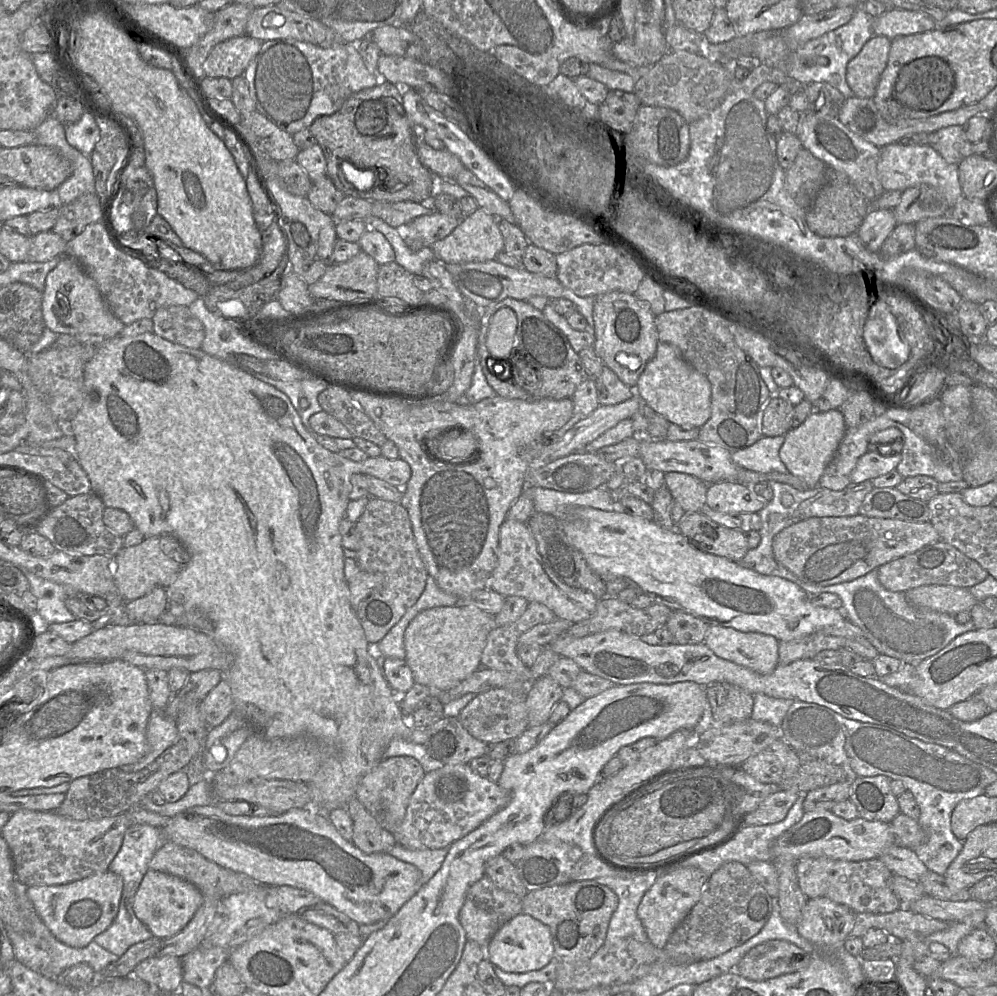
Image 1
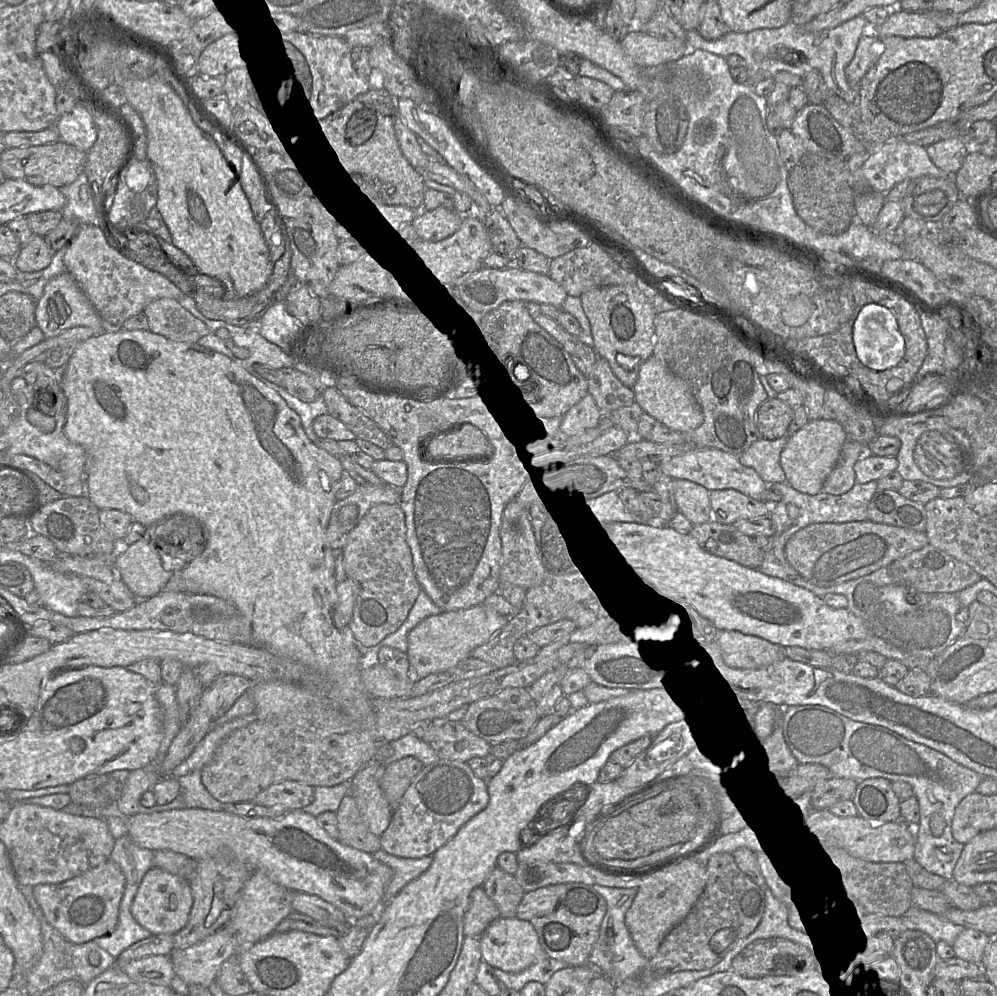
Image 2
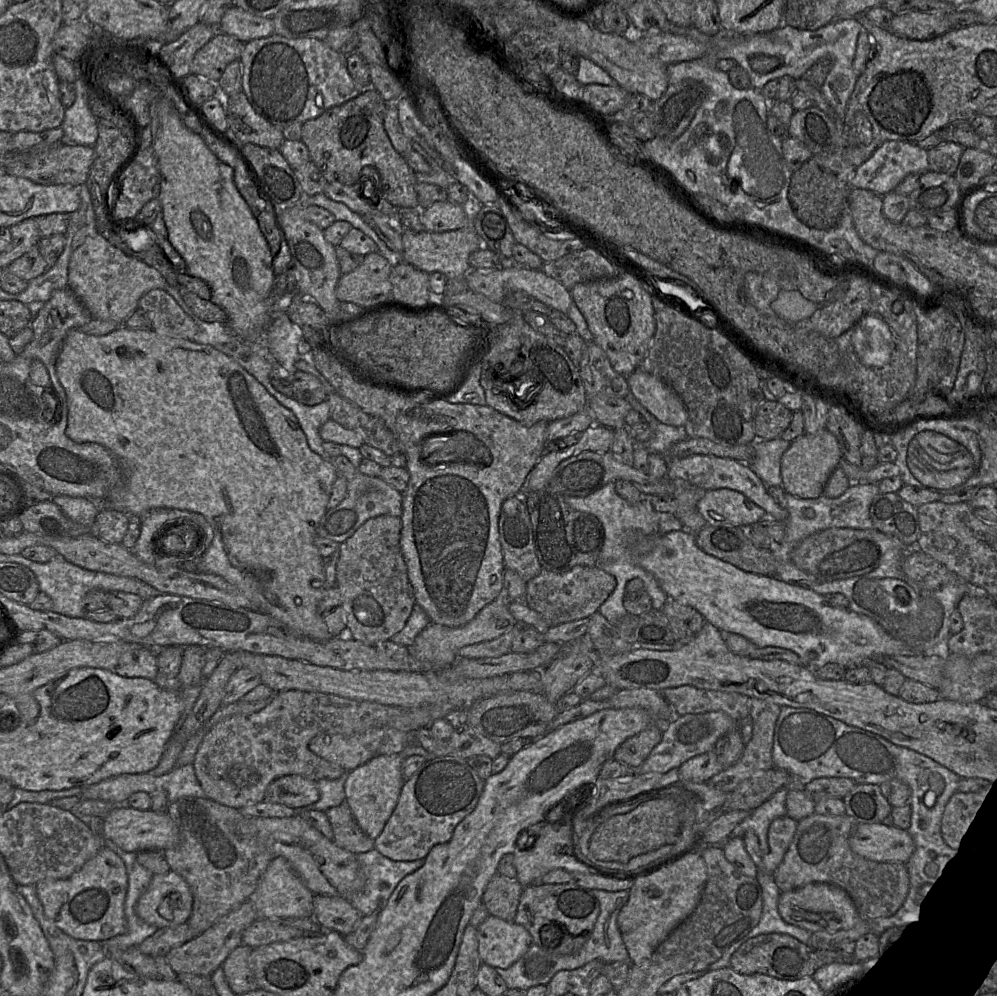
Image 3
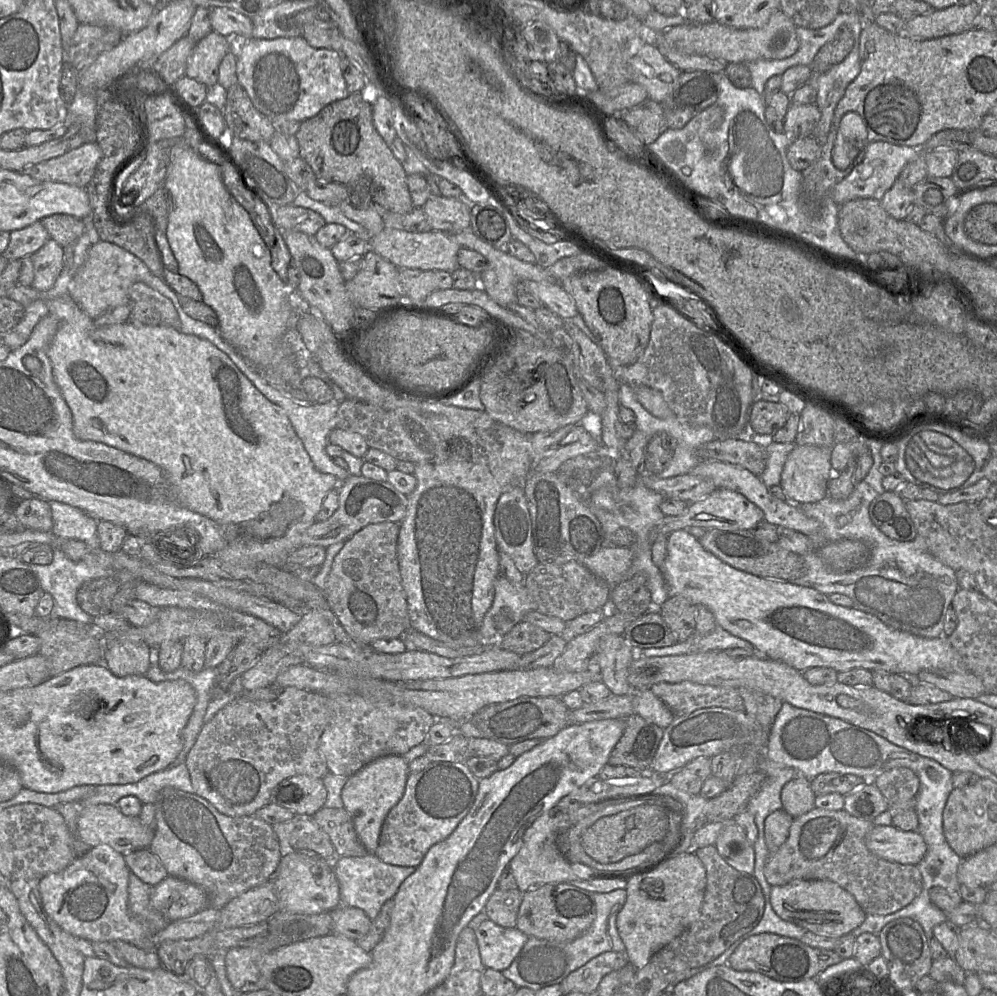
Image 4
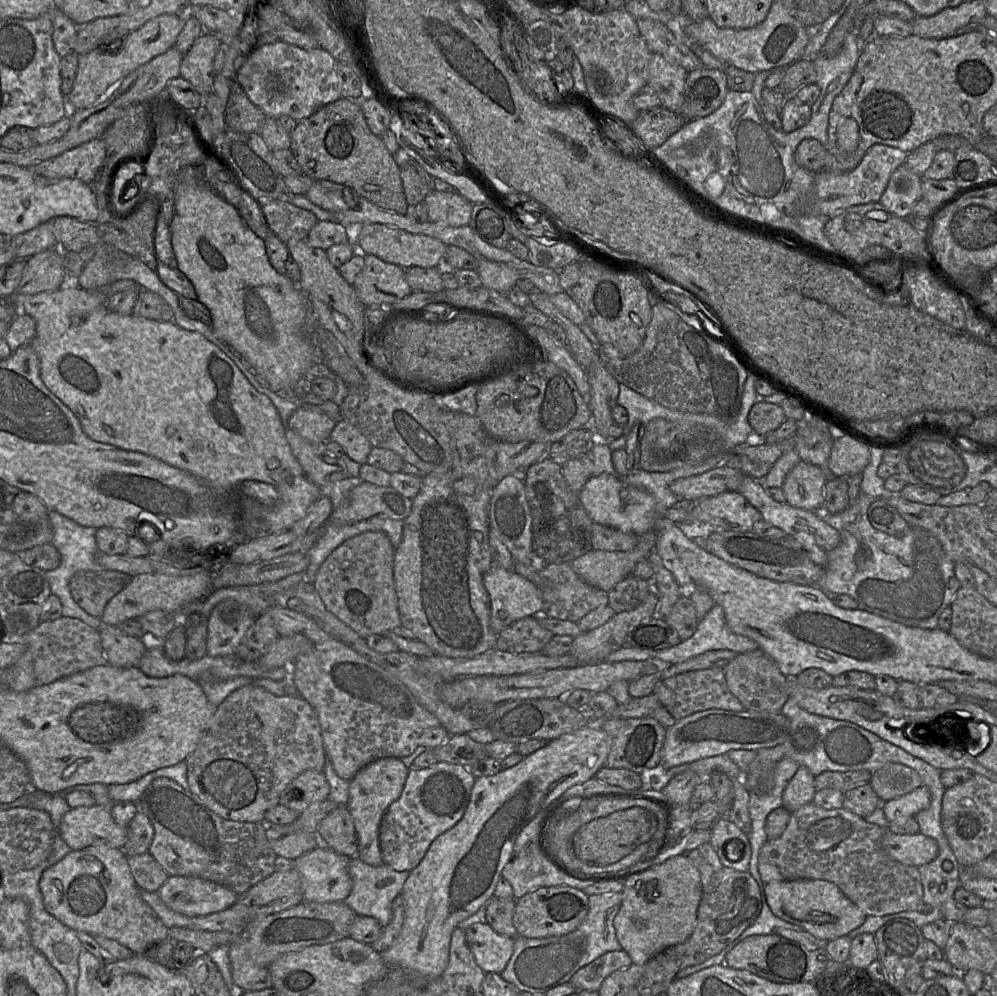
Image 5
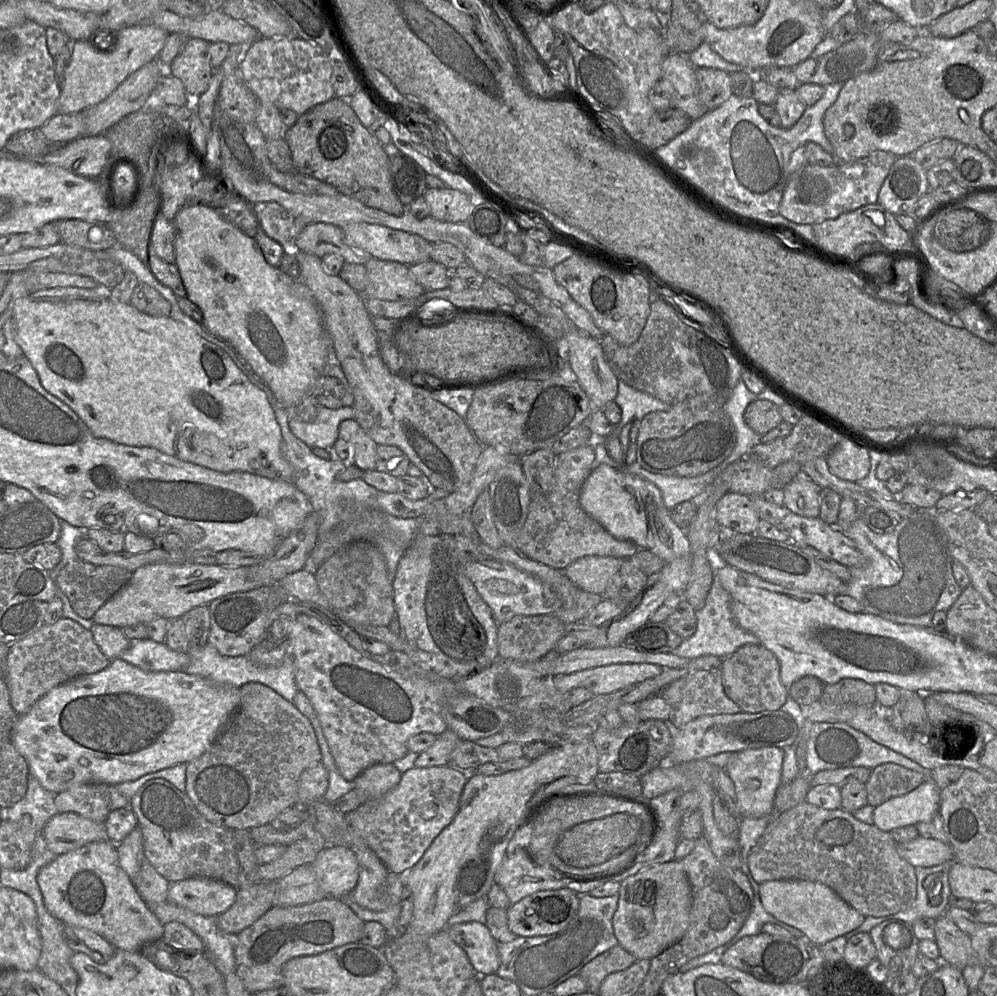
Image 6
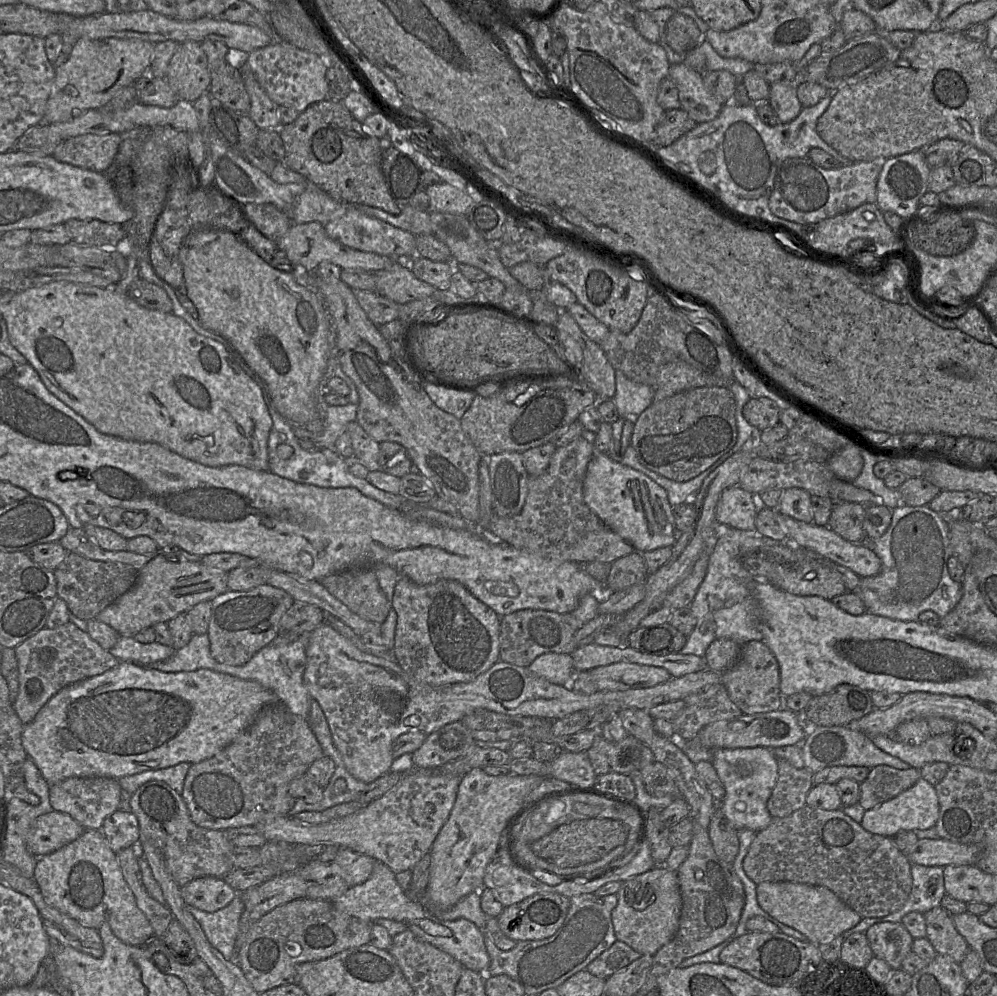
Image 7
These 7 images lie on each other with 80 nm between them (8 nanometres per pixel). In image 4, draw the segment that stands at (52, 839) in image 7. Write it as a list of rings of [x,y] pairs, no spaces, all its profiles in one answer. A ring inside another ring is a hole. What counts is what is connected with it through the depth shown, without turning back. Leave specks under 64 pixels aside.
[[[99,804],[81,807],[74,834],[89,847],[108,845],[117,852],[127,855],[136,850],[149,848],[155,831],[144,825],[138,816],[124,815],[117,805]]]

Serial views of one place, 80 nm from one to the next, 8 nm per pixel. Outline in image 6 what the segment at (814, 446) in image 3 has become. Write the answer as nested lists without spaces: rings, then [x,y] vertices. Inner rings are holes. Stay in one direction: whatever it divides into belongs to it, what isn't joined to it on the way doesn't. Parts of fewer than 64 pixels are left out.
[[[801,471],[784,488],[783,505],[791,512],[807,517],[819,517],[821,488]]]

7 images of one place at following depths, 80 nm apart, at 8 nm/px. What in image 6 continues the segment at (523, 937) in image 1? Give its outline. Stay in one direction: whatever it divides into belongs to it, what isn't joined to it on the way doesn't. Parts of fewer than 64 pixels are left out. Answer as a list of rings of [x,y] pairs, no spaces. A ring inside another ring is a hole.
[[[454,924],[443,930],[466,953],[478,976],[495,974],[500,965],[497,941],[485,924]]]

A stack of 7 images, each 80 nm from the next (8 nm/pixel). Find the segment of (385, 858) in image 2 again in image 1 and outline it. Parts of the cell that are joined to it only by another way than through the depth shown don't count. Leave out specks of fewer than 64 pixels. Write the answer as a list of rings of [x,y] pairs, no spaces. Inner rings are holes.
[[[396,844],[387,854],[416,866],[421,872],[422,882],[426,883],[441,868],[447,852],[448,847],[441,849],[411,850]]]

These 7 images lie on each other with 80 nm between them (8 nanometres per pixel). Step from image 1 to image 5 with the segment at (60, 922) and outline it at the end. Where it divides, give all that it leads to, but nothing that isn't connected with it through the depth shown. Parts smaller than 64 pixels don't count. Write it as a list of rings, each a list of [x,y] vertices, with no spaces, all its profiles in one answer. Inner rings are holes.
[[[95,844],[82,850],[71,851],[43,872],[39,888],[46,910],[64,925],[76,932],[86,932],[92,936],[103,936],[117,941],[130,949],[134,955],[145,955],[149,948],[168,937],[169,929],[142,900],[123,850]]]

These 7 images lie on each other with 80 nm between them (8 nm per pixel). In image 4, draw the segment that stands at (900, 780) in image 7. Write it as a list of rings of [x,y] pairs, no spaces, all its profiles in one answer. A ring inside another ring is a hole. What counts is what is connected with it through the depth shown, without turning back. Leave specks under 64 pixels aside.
[[[897,767],[880,774],[874,784],[891,805],[913,799],[919,790],[920,781],[911,769]]]

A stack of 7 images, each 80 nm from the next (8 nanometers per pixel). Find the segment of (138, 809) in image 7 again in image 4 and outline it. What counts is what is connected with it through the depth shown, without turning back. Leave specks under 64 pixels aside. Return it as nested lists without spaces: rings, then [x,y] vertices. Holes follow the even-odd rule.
[[[164,787],[153,803],[156,830],[149,850],[155,854],[169,875],[190,881],[203,888],[210,907],[221,909],[245,891],[271,880],[279,866],[282,848],[272,825],[254,816],[227,816],[204,798],[174,787]]]

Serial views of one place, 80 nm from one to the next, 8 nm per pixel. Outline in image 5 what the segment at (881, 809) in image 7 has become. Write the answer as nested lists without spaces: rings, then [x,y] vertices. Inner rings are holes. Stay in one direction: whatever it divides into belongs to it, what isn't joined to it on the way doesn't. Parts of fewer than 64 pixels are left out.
[[[922,785],[915,790],[893,800],[882,803],[883,812],[889,823],[905,821],[918,812],[927,809],[931,803],[929,789]]]

